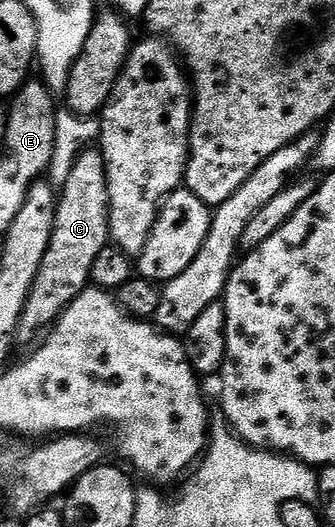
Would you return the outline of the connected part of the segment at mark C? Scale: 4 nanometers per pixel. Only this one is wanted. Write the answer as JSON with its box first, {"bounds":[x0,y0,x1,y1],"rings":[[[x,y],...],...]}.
{"bounds":[19,147,109,342],"rings":[[[88,147],[76,159],[69,172],[69,179],[58,190],[53,235],[45,251],[45,259],[41,259],[37,279],[33,279],[33,287],[29,287],[29,299],[25,299],[25,311],[19,324],[20,342],[34,342],[40,334],[50,330],[55,320],[69,307],[69,303],[73,303],[73,299],[77,299],[88,288],[93,263],[109,244],[108,211],[105,159],[99,148]]]}

